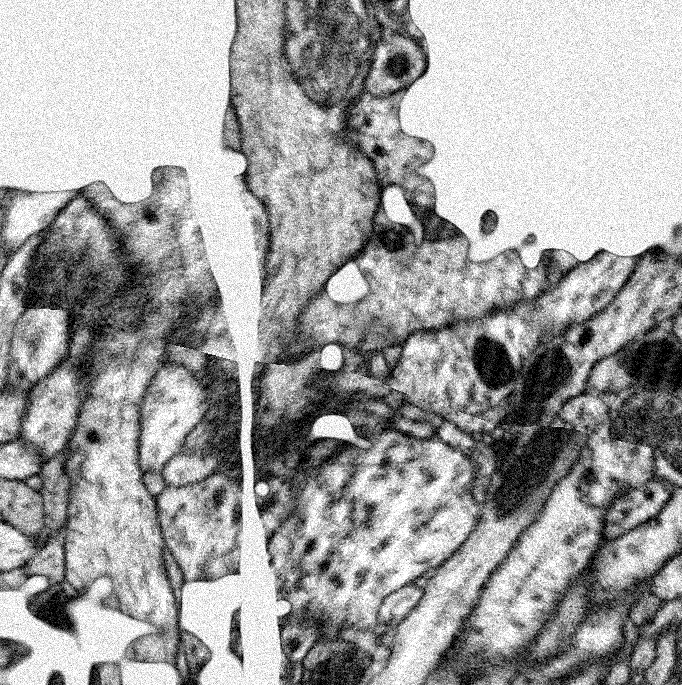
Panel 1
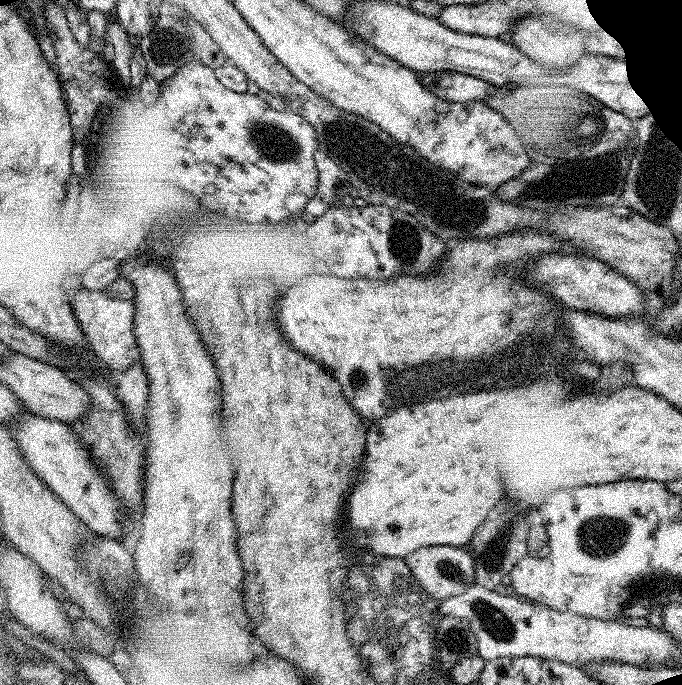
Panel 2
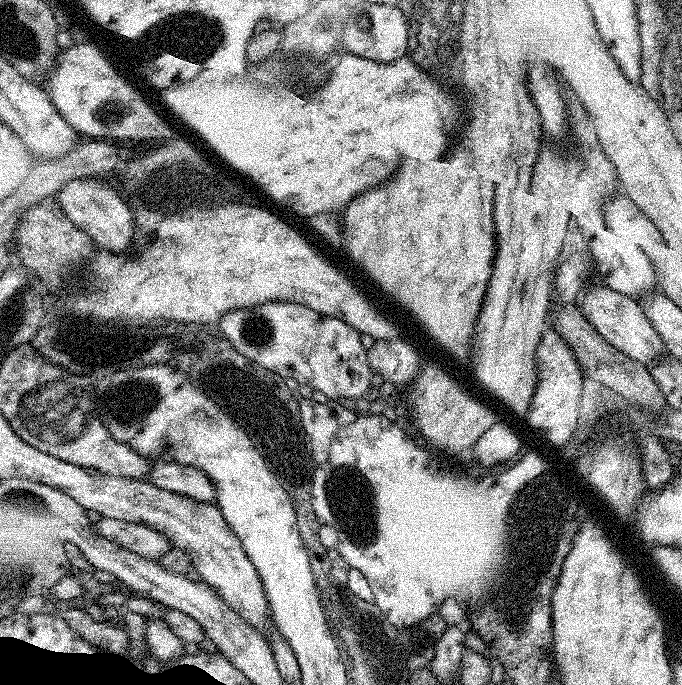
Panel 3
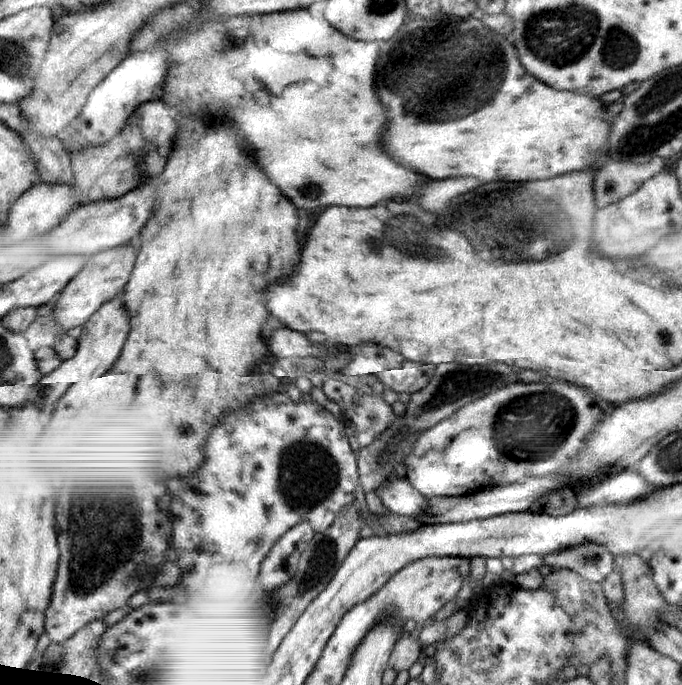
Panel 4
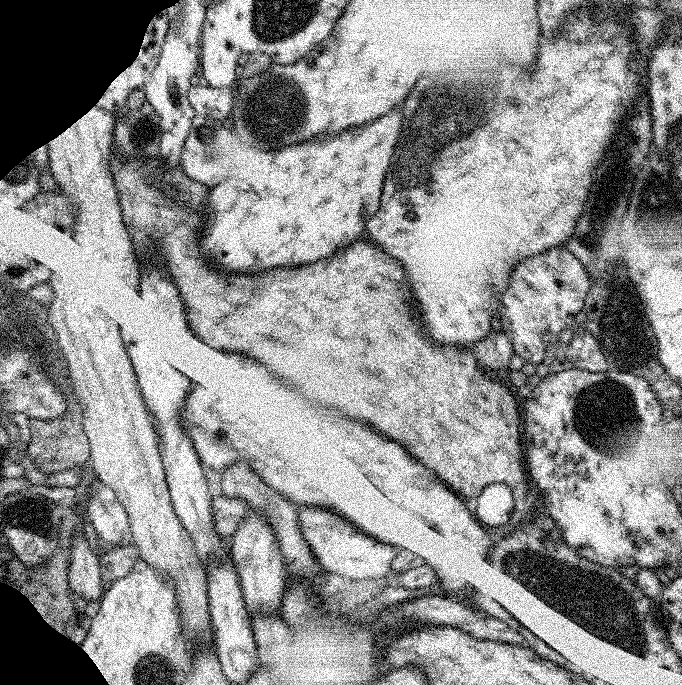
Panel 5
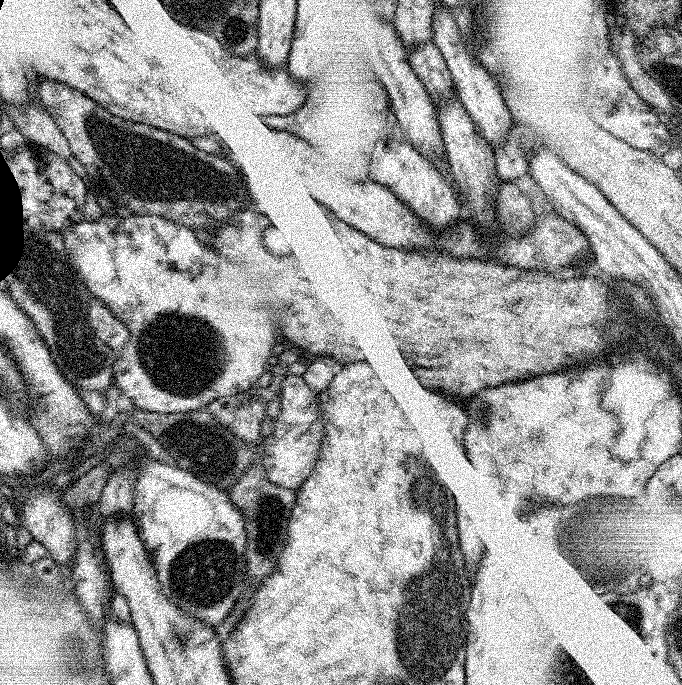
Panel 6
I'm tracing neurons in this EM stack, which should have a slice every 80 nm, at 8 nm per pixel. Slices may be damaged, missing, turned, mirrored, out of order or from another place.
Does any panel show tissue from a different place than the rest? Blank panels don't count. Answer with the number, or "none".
none

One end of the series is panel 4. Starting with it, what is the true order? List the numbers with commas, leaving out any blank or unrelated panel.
4, 6, 5, 3, 2, 1

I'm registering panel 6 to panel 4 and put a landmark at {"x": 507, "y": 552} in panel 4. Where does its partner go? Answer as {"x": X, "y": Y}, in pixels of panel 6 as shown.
{"x": 74, "y": 583}

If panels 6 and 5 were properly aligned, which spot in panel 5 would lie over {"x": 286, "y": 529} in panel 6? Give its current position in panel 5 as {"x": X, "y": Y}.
{"x": 580, "y": 218}

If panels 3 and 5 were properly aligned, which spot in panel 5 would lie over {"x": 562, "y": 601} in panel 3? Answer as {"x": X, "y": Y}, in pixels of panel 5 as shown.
{"x": 578, "y": 684}

